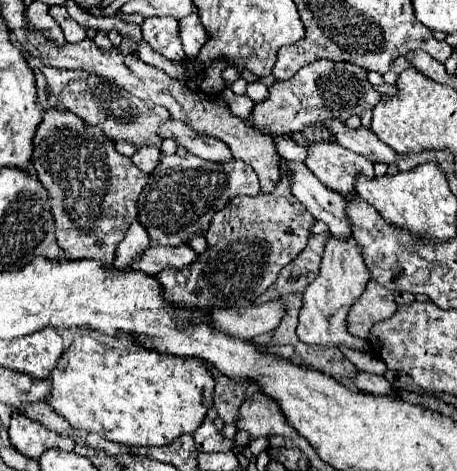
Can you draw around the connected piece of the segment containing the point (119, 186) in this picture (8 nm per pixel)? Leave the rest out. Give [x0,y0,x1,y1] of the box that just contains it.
[32,107,148,259]

